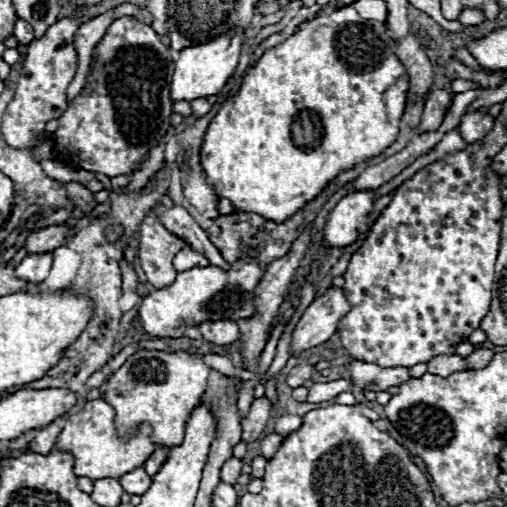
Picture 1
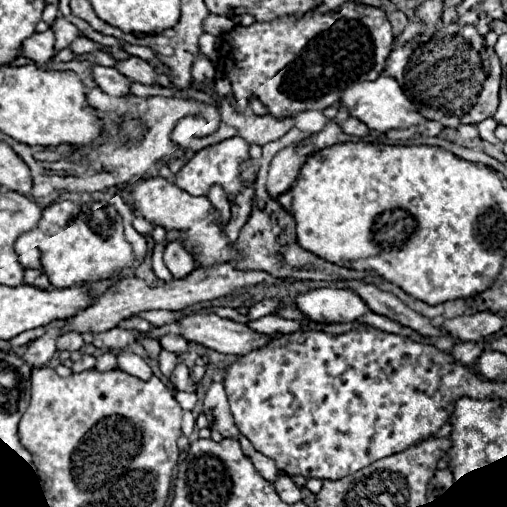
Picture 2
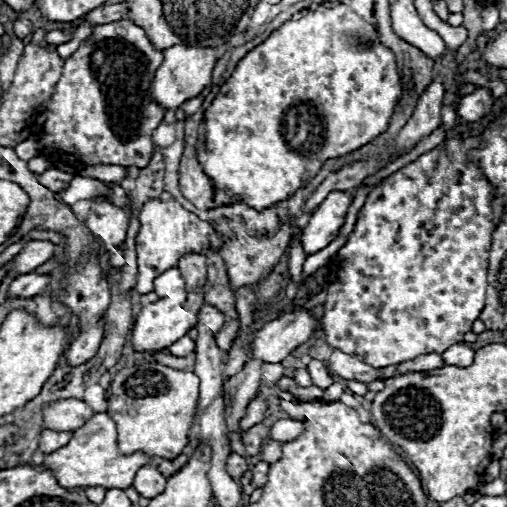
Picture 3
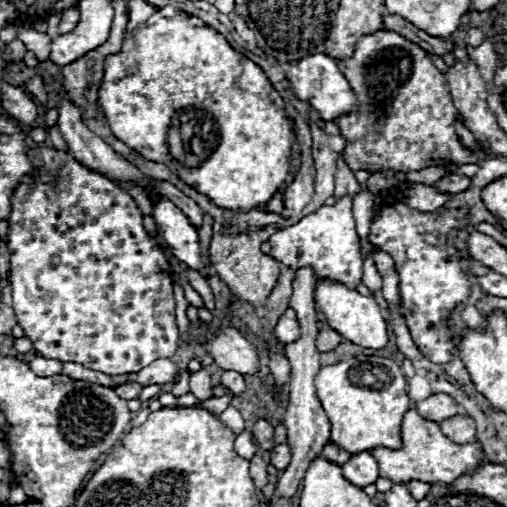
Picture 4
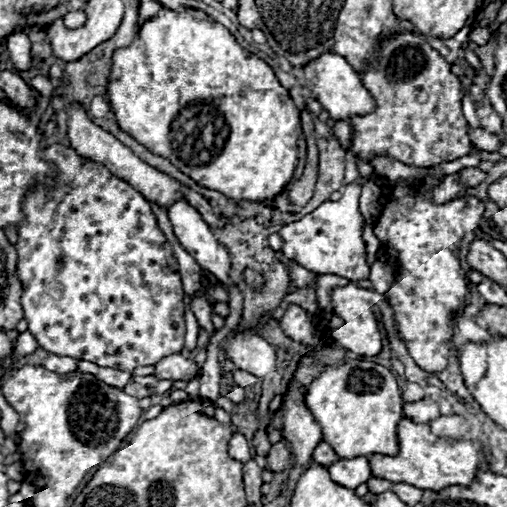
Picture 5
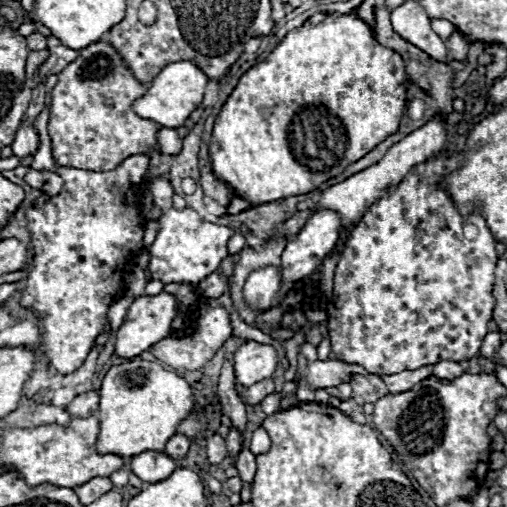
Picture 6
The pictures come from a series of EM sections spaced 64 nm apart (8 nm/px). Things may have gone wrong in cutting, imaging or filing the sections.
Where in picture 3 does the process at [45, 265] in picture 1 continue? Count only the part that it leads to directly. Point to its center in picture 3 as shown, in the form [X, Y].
[29, 284]

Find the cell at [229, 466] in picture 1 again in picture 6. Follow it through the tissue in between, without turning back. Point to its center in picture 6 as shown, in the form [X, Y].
[216, 448]

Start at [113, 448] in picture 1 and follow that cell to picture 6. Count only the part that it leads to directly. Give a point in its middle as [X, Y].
[65, 457]

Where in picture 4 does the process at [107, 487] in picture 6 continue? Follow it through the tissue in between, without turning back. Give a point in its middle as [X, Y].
[417, 490]

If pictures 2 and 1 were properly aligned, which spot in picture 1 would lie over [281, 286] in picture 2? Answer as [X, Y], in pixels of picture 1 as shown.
[297, 257]

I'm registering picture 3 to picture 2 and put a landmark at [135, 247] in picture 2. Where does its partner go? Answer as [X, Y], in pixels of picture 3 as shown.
[194, 366]

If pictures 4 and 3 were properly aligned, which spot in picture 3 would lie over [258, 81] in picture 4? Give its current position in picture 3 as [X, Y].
[240, 74]

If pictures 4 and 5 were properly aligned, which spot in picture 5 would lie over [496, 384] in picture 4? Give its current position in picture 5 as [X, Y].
[488, 388]

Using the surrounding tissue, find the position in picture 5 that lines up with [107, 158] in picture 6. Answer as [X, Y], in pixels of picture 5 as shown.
[407, 154]

